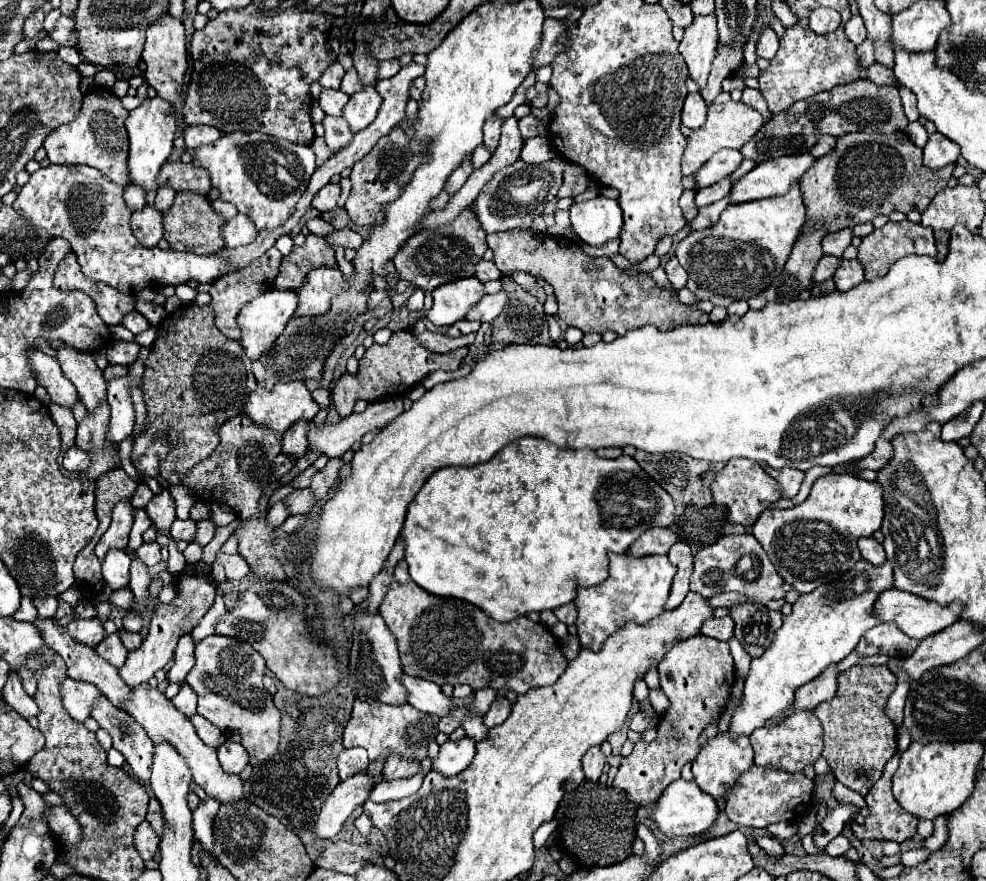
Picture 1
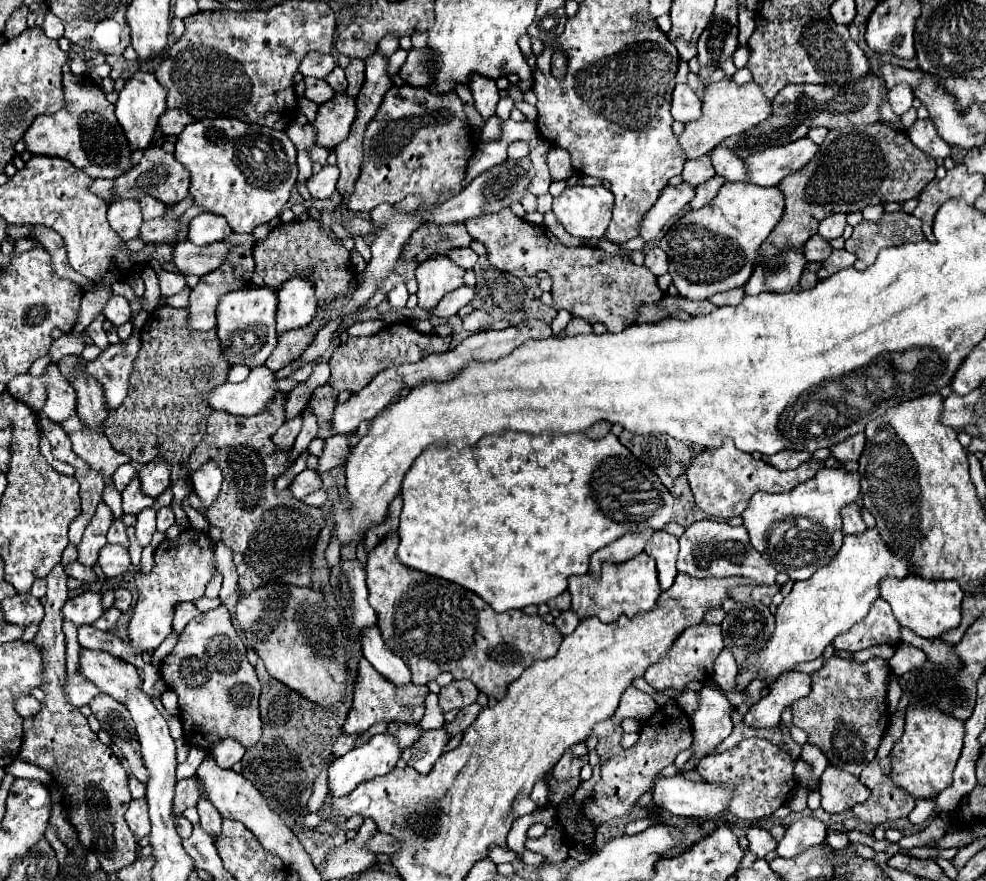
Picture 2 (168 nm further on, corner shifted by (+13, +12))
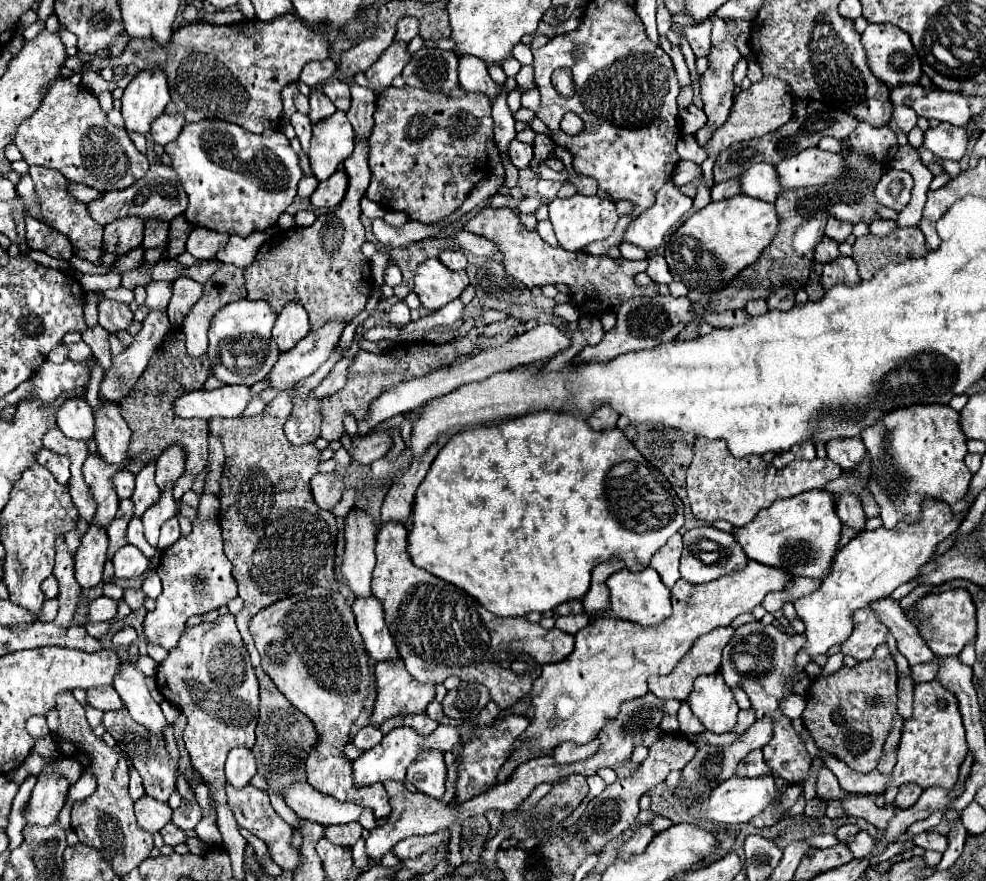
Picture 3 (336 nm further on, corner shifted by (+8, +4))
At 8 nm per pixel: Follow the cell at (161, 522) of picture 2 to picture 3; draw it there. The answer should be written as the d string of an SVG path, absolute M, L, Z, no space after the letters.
M172 517L172 519L168 519L168 521L162 525L160 541L158 541L158 549L166 549L166 547L174 545L178 539L180 539L180 527L178 527L176 517Z

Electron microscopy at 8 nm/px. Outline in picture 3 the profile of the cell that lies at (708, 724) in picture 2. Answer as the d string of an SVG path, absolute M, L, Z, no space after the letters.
M722 673L700 675L686 699L692 713L702 721L706 731L728 733L736 725L738 705L732 689L722 679Z

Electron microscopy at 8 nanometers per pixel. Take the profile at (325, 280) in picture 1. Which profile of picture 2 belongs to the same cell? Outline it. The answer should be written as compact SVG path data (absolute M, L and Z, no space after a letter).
M295 275L279 289L277 333L305 327L311 323L317 307L315 285L305 275Z

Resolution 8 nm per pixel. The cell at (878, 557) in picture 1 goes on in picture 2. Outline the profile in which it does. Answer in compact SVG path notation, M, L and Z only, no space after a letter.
M851 505L851 507L845 507L841 511L841 517L843 517L843 533L845 535L859 535L859 533L865 533L867 531L867 525L863 523L859 509L861 509L859 505Z

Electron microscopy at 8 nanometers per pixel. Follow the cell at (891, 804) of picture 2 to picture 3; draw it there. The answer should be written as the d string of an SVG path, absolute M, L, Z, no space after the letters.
M906 783L906 785L900 785L900 791L896 795L896 803L900 809L906 809L906 807L912 807L920 795L922 795L922 789L918 785Z

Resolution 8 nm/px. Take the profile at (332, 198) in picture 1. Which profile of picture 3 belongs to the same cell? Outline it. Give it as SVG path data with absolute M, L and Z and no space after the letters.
M336 171L332 177L318 183L310 201L314 207L336 207L344 199L346 189L348 189L346 171Z

